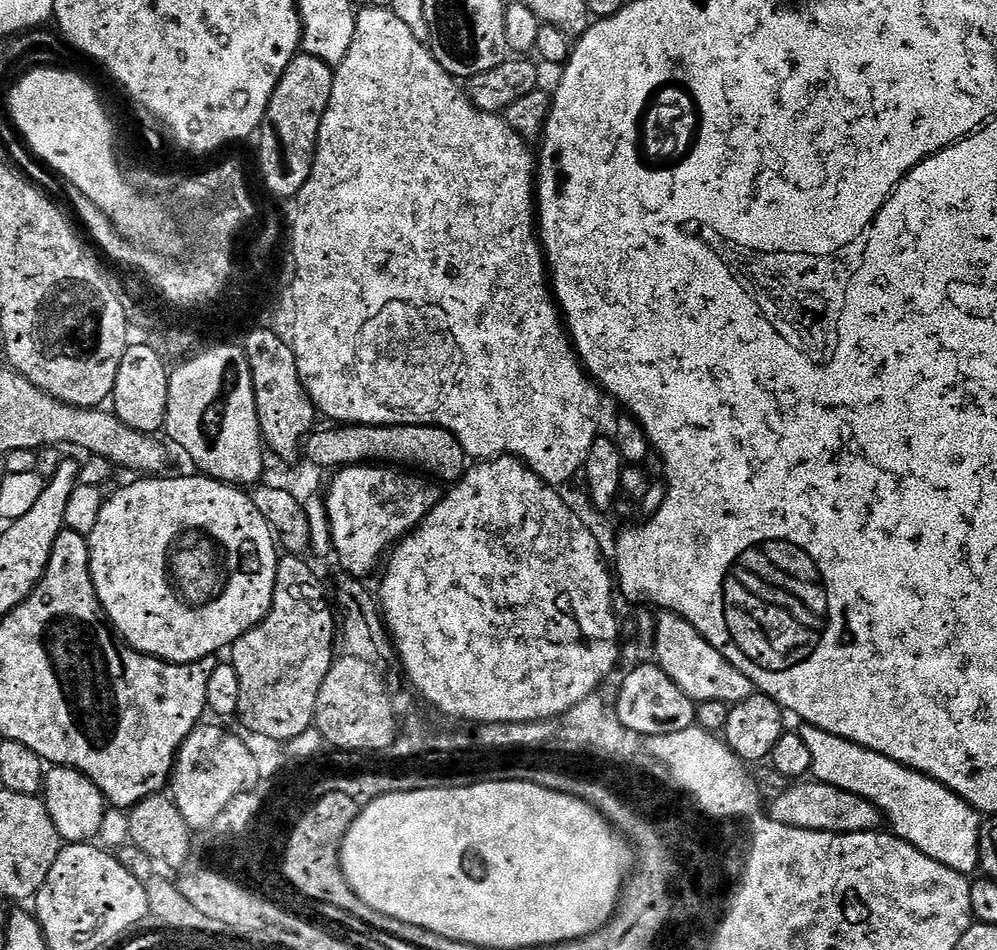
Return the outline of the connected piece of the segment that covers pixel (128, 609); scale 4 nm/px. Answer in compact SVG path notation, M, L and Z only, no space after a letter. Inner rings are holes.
M195 474L196 476L168 476L165 480L158 480L162 478L136 478L133 484L128 484L125 488L120 488L112 497L105 499L101 506L100 513L94 528L91 533L86 536L88 547L91 551L90 570L92 571L92 582L96 587L96 593L100 599L100 605L104 608L104 615L110 621L111 627L122 637L124 635L123 643L129 648L135 648L138 652L145 652L148 656L156 656L159 660L168 660L172 664L193 664L207 656L216 656L220 651L231 649L238 638L242 638L242 634L246 634L254 626L258 626L264 620L264 616L270 610L272 605L272 598L274 596L274 586L276 585L276 571L280 565L281 553L278 551L277 538L274 535L272 528L267 524L266 519L255 509L254 502L251 495L247 491L241 490L239 487L224 484L221 480L213 480L211 476L203 474Z

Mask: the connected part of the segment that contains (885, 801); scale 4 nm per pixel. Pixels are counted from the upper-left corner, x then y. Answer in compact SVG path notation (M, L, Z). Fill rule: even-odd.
M804 724L798 733L810 750L810 772L817 781L871 800L874 807L880 809L887 827L926 854L926 858L934 858L934 862L942 862L942 866L966 877L971 877L972 871L980 868L981 813L945 784L939 784L874 750L858 746L853 740L838 738L815 728L813 724Z

